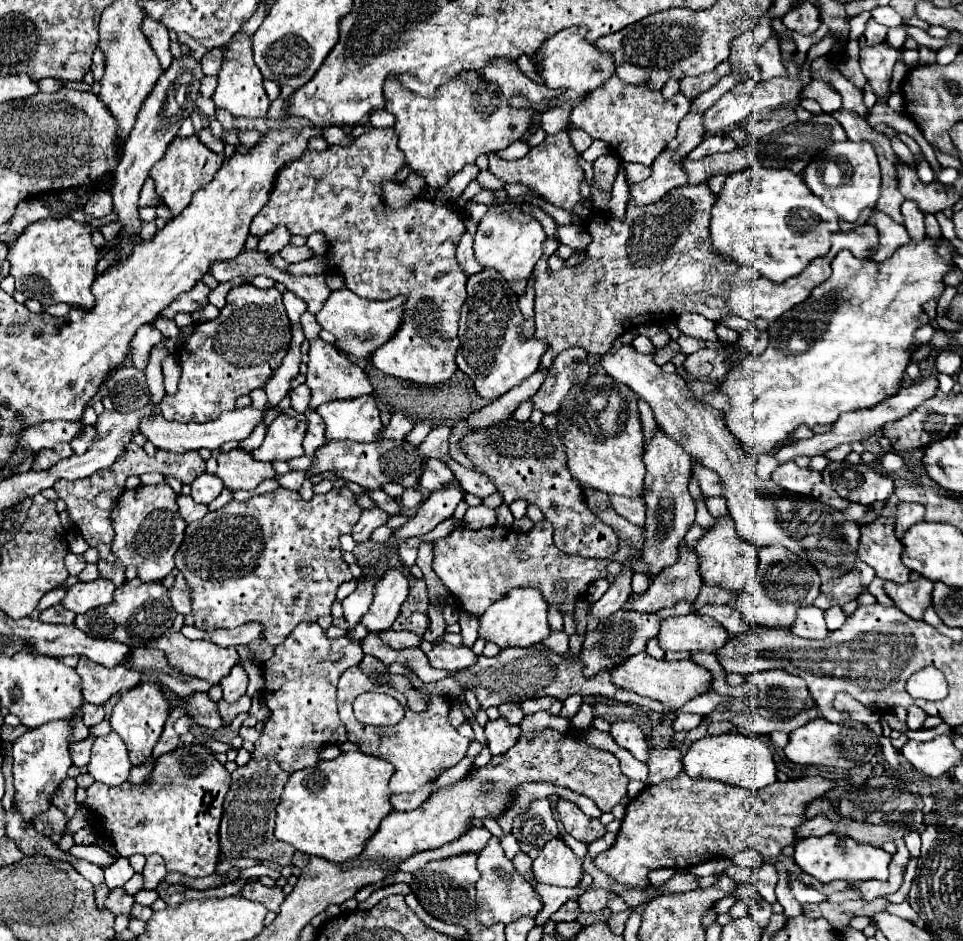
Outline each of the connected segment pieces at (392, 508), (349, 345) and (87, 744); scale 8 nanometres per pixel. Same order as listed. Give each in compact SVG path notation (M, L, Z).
M382 490L367 491L367 495L376 502L376 504L390 515L400 514L400 508L397 502Z
M344 288L344 290L330 294L324 308L316 314L316 320L324 330L336 336L334 346L340 352L352 354L356 358L368 358L376 348L386 344L386 340L390 340L394 332L400 328L404 304L406 304L406 296L396 296L392 300L382 302L382 300L360 298L354 292Z
M88 736L86 740L82 742L76 742L76 744L70 744L70 758L72 758L72 764L82 768L90 762L90 748L94 744L94 738Z

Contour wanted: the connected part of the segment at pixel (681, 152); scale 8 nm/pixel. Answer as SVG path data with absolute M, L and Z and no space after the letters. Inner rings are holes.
M690 112L688 116L682 118L680 126L678 126L678 134L676 138L666 146L666 150L674 152L676 158L684 160L690 150L694 150L704 138L704 128L702 128L702 114Z

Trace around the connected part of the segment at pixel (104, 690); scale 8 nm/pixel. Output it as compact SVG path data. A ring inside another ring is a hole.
M86 656L80 658L76 672L82 678L84 702L90 702L90 704L104 704L110 696L114 696L122 690L134 688L142 678L142 674L136 670L130 670L124 666L108 670L108 668L88 660Z

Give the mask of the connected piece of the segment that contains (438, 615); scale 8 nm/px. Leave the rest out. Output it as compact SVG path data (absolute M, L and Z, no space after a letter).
M430 604L430 628L424 634L424 640L428 640L430 644L436 644L438 638L446 630L446 622L442 618L442 608L444 608L444 604Z

